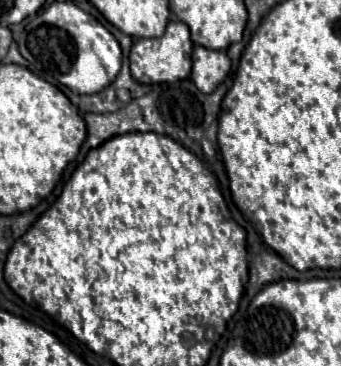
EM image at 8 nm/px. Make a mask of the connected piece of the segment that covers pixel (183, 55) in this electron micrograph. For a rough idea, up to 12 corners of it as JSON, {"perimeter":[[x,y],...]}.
{"perimeter":[[182,21],[158,39],[136,39],[130,71],[138,83],[174,83],[192,67]]}

